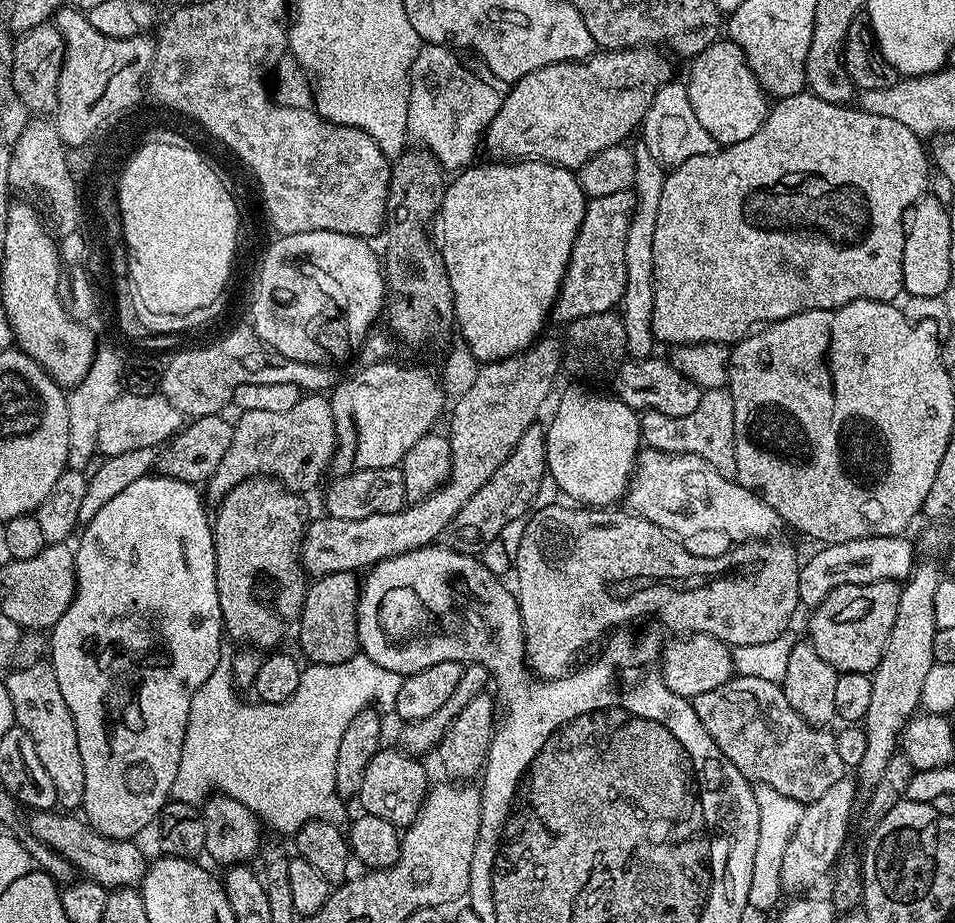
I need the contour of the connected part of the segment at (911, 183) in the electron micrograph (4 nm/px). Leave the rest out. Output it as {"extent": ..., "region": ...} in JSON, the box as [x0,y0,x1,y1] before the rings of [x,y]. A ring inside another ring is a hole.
{"extent":[652,90,930,346],"region":[[[807,90],[794,94],[790,98],[776,100],[771,105],[768,116],[764,119],[764,125],[758,130],[754,130],[754,134],[750,134],[750,138],[746,138],[746,142],[729,144],[710,154],[702,154],[698,158],[690,158],[686,162],[679,164],[676,168],[671,169],[665,175],[664,185],[662,186],[662,202],[658,202],[658,222],[654,226],[654,310],[652,311],[652,334],[659,343],[661,340],[664,344],[672,344],[671,346],[683,346],[686,344],[722,344],[731,346],[744,339],[757,326],[767,325],[773,320],[785,320],[799,312],[817,312],[818,310],[826,310],[827,308],[846,306],[855,300],[892,302],[897,299],[896,295],[901,295],[904,292],[904,279],[902,278],[904,214],[908,211],[909,204],[914,203],[915,200],[925,195],[927,188],[924,187],[928,184],[930,152],[924,149],[925,141],[921,137],[916,136],[914,130],[910,130],[910,126],[902,126],[902,122],[894,122],[894,118],[882,118],[882,114],[870,114],[863,110],[857,110],[855,107],[853,108],[852,106],[842,104],[831,104]]]}

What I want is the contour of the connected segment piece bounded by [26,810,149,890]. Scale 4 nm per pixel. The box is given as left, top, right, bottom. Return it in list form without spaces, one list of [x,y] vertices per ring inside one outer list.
[[[36,810],[31,815],[32,817],[29,820],[27,817],[26,820],[27,831],[31,832],[39,843],[70,861],[77,873],[109,890],[143,885],[149,861],[144,860],[144,852],[136,845],[135,839],[115,840],[109,836],[99,836],[79,815],[65,814],[60,810]]]

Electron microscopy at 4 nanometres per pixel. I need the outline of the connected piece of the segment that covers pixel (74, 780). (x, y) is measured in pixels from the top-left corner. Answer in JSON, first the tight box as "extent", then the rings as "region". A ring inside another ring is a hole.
{"extent":[2,662,86,810],"region":[[[41,662],[25,668],[12,668],[8,674],[2,682],[10,692],[16,727],[30,734],[34,751],[54,786],[57,805],[64,810],[79,809],[84,802],[86,770],[82,770],[82,754],[78,754],[78,730],[74,730],[70,706],[66,706],[66,698],[62,698],[62,690],[58,687],[58,678],[51,663]]]}

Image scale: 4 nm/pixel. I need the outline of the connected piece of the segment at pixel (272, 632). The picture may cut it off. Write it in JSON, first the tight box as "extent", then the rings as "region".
{"extent":[212,478,309,644],"region":[[[253,478],[239,484],[219,503],[218,508],[220,510],[217,516],[214,516],[214,523],[212,524],[212,541],[214,542],[214,558],[216,559],[216,585],[218,586],[218,598],[220,599],[220,618],[223,631],[227,635],[229,632],[236,640],[244,640],[249,636],[256,644],[276,644],[283,638],[288,624],[295,625],[299,621],[300,611],[304,605],[304,595],[307,594],[309,586],[306,573],[298,559],[302,552],[304,529],[306,527],[304,504],[300,500],[303,499],[297,493],[288,491],[287,488],[275,481],[267,478]]]}

